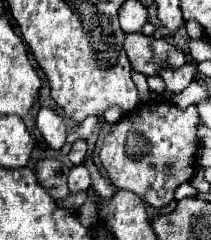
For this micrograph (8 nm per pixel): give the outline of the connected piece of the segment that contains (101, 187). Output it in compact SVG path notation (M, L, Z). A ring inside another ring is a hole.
M85 160L82 163L89 170L90 175L92 176L92 187L96 189L96 193L100 193L100 195L104 195L104 197L110 197L110 193L114 191L114 187L102 177L98 168L94 165L92 161Z

